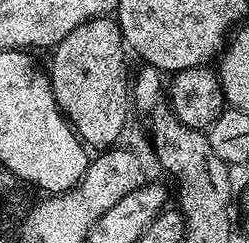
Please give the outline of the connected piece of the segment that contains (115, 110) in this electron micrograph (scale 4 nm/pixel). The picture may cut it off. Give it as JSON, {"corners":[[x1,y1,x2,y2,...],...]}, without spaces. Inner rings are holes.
{"corners":[[108,16,87,20,51,49,50,79,60,111,92,150,107,150,124,132,130,113,130,72,120,25]]}

